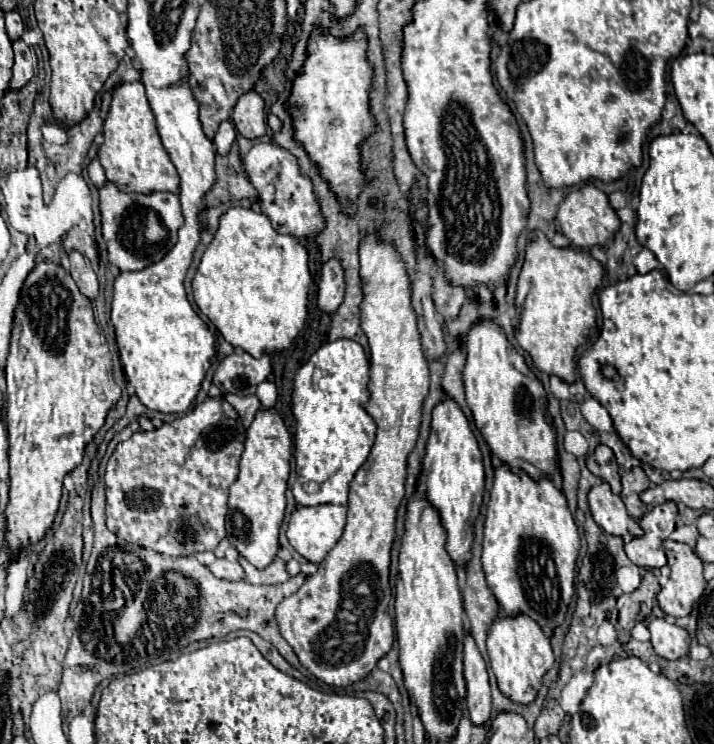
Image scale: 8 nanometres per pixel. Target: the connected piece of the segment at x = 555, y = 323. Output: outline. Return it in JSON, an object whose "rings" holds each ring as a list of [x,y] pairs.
{"rings":[[[534,232],[526,246],[526,260],[518,278],[516,310],[520,326],[516,340],[524,352],[532,356],[534,366],[558,376],[566,384],[576,380],[576,348],[585,344],[590,328],[596,326],[596,310],[592,306],[592,292],[600,286],[604,268],[598,260],[582,250],[554,248],[542,232]]]}

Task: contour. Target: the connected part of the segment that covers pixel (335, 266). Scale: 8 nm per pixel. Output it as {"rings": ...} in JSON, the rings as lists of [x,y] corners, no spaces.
{"rings":[[[330,258],[322,266],[318,284],[318,306],[324,312],[334,312],[344,300],[344,268],[338,258]]]}

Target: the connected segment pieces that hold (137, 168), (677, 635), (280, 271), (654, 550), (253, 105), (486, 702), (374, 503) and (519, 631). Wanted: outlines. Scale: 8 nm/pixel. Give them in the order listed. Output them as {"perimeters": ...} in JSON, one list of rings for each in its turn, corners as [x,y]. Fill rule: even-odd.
{"perimeters":[[[[128,82],[114,88],[102,134],[104,144],[98,150],[98,158],[110,182],[118,184],[126,192],[178,194],[178,172],[160,142],[160,136],[156,132],[156,120],[150,110],[142,82]]],[[[652,618],[648,628],[652,634],[652,646],[662,658],[678,660],[688,654],[690,636],[684,628],[668,622],[666,618]]],[[[236,206],[220,218],[220,228],[200,260],[198,274],[192,280],[192,290],[200,312],[210,318],[226,342],[252,356],[262,356],[264,352],[286,350],[302,330],[308,314],[310,280],[308,254],[304,246],[292,236],[278,234],[266,214]]],[[[674,502],[654,506],[650,512],[646,512],[638,522],[644,534],[624,546],[626,556],[636,566],[642,566],[642,568],[665,566],[667,557],[662,544],[672,534],[672,530],[675,530],[676,516],[678,516],[678,508]]],[[[246,92],[240,96],[234,112],[232,112],[232,124],[238,130],[240,136],[248,140],[256,140],[266,134],[266,112],[264,112],[264,100],[258,96],[258,92]]],[[[466,636],[466,642],[464,642],[464,678],[468,688],[466,700],[468,700],[470,722],[476,726],[484,726],[490,720],[492,698],[490,698],[486,664],[472,636]]],[[[366,234],[360,240],[360,276],[364,294],[364,300],[360,304],[360,326],[370,342],[370,400],[364,404],[364,410],[376,422],[374,446],[368,460],[362,464],[350,484],[348,520],[342,538],[320,562],[318,572],[308,576],[304,586],[296,594],[286,598],[276,610],[282,638],[294,648],[302,666],[330,686],[350,686],[352,682],[366,678],[376,662],[386,656],[394,644],[392,618],[386,612],[392,600],[388,580],[390,550],[396,538],[396,510],[404,498],[408,454],[416,446],[422,422],[422,402],[428,396],[430,388],[428,360],[422,348],[422,336],[416,326],[416,312],[410,302],[410,280],[400,252],[380,236]]],[[[524,614],[496,618],[488,632],[488,656],[498,688],[514,704],[532,704],[544,674],[554,664],[554,654],[550,648],[550,638],[540,630],[540,626]]]]}

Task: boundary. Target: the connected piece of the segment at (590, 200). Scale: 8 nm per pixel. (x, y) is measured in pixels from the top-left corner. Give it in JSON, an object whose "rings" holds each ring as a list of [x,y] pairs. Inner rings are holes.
{"rings":[[[584,184],[584,186],[572,190],[566,196],[566,200],[560,204],[556,222],[562,230],[562,234],[570,240],[570,244],[574,248],[582,248],[582,250],[590,250],[596,244],[604,246],[620,230],[620,220],[608,202],[608,196],[602,190],[598,190],[594,184]]]}

